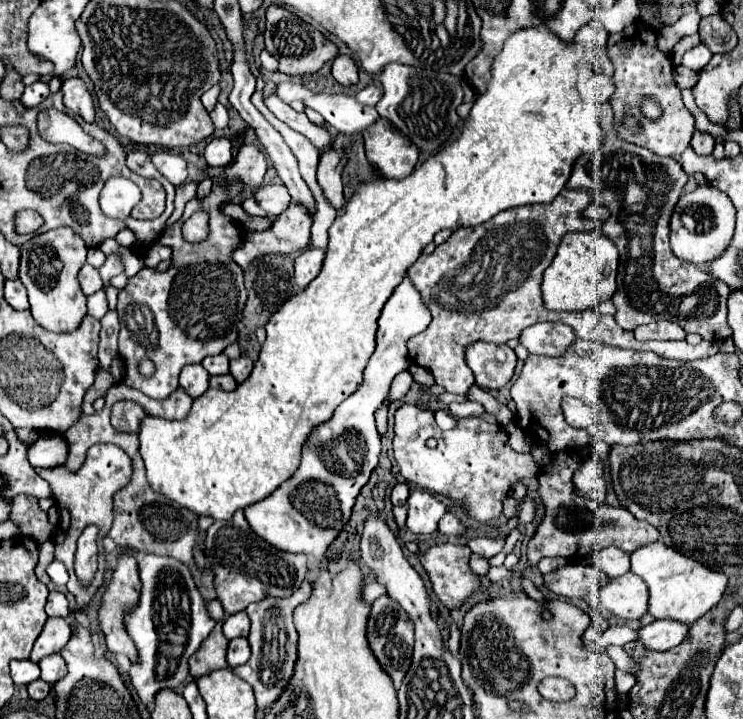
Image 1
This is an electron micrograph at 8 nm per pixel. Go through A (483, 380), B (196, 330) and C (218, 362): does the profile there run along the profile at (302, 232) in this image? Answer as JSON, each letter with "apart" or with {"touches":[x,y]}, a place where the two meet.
{"A":"apart","B":{"touches":[234,251]},"C":"apart"}

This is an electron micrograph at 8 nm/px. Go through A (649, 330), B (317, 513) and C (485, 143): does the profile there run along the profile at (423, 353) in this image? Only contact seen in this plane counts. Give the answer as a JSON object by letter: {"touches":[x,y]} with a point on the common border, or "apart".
{"A":{"touches":[655,339]},"B":{"touches":[427,309]},"C":{"touches":[508,209]}}

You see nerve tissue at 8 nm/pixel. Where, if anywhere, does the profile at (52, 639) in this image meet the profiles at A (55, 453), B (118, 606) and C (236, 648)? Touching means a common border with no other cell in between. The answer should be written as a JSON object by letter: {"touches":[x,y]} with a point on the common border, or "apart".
{"A":"apart","B":"apart","C":"apart"}

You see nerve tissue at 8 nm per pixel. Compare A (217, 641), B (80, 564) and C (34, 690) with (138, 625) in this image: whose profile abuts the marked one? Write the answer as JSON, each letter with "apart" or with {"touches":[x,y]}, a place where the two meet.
{"A":{"touches":[199,647]},"B":"apart","C":"apart"}

